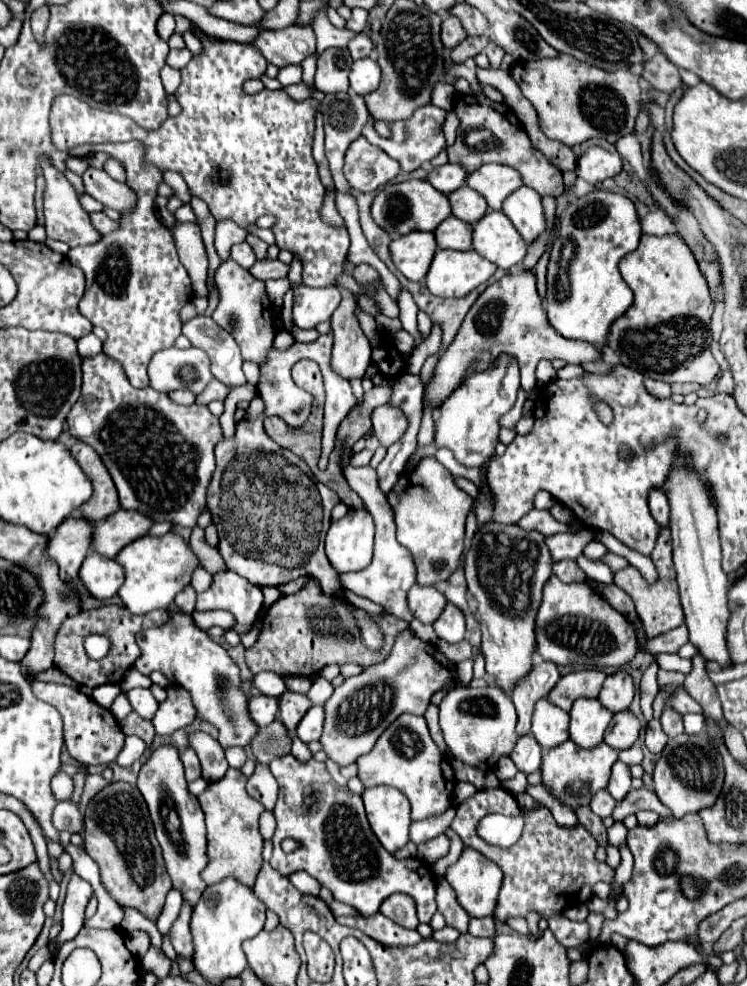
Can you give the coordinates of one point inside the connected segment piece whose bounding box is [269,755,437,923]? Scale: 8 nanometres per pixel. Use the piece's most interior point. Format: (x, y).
(338, 848)

